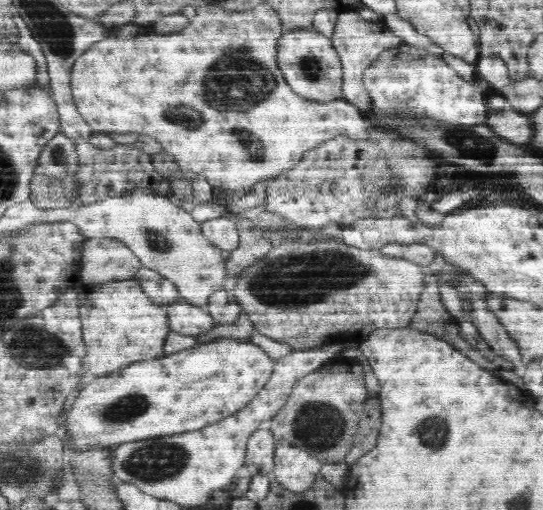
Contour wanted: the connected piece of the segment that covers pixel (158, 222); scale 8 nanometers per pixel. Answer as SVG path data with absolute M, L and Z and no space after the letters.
M135 188L131 189L128 192L125 191L117 196L109 196L104 200L98 201L95 204L91 204L79 209L71 208L64 210L64 213L67 214L69 220L72 220L73 223L77 224L79 228L81 228L81 232L87 236L87 238L112 238L118 241L121 241L129 250L133 251L133 254L141 261L142 266L150 267L155 271L158 271L163 277L170 279L177 288L179 288L179 294L181 294L181 298L185 297L185 301L189 301L193 305L205 305L207 303L209 295L213 294L213 291L222 289L224 287L229 287L223 281L225 281L225 261L223 261L223 257L221 257L221 251L211 243L211 241L207 240L205 235L202 235L202 223L197 223L196 219L186 210L183 209L181 206L173 203L171 200L170 194L160 194L155 193L155 190L151 189L141 189Z

